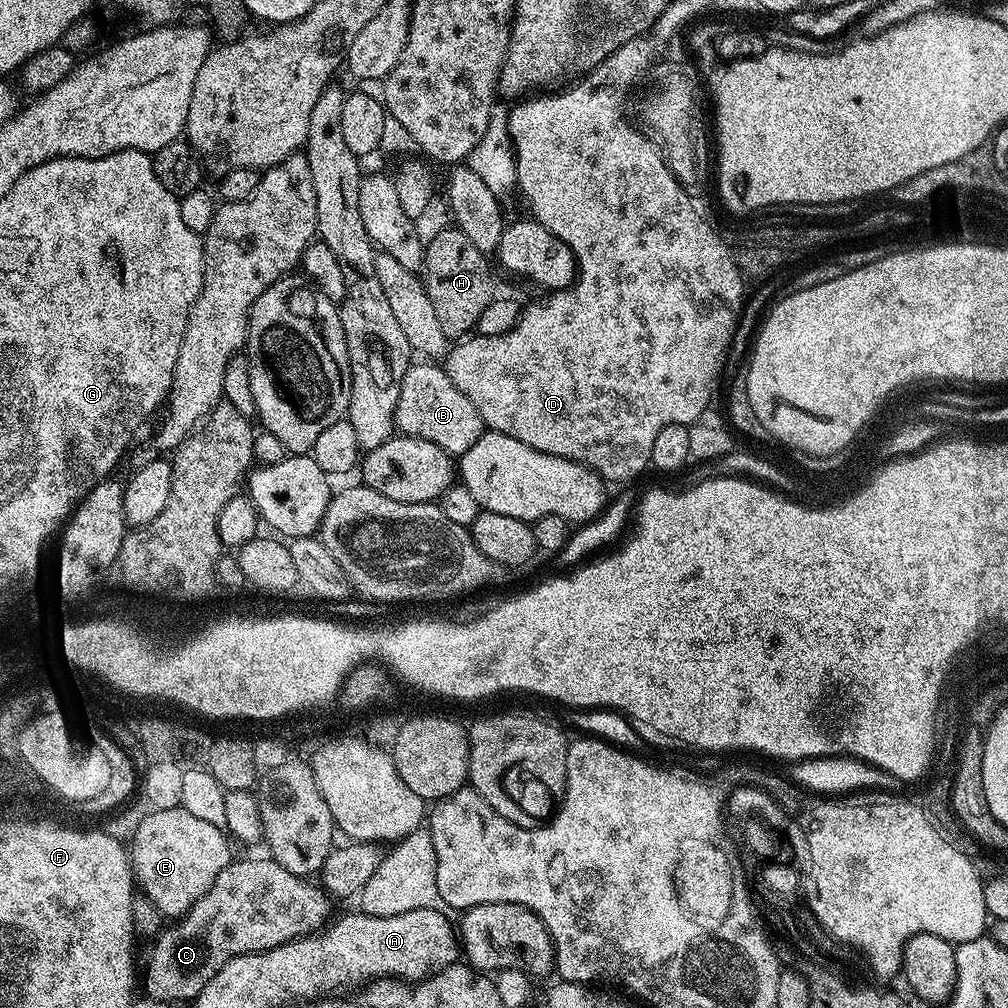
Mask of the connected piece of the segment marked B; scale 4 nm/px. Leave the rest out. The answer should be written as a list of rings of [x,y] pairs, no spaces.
[[[436,362],[409,363],[402,378],[402,390],[398,394],[396,428],[405,436],[424,438],[434,446],[446,450],[449,456],[459,458],[485,432],[484,420],[474,410],[474,402],[450,382],[443,367]]]

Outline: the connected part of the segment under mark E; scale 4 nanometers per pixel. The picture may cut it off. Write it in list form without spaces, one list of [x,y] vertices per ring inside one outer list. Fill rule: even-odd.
[[[182,807],[149,813],[137,826],[136,837],[130,843],[134,880],[164,918],[179,918],[214,886],[214,878],[222,874],[234,853],[228,849],[229,837],[221,829],[202,822],[202,818],[194,818],[194,814]]]

